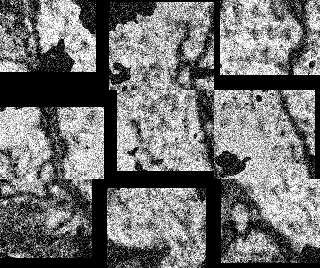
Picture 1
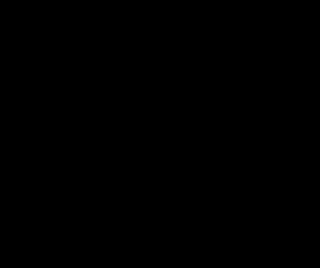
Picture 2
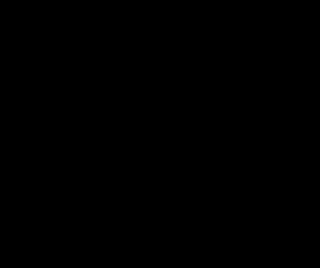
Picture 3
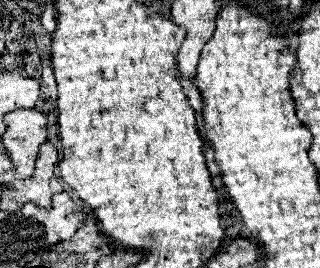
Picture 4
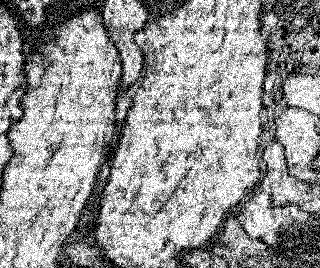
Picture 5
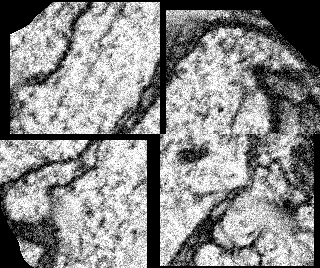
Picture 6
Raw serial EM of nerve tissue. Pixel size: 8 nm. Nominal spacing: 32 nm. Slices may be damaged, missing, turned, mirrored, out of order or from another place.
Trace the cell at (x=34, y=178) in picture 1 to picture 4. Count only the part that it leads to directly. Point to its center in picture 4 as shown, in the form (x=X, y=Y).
(x=27, y=129)

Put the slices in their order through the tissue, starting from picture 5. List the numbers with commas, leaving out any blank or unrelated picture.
5, 4, 6, 1

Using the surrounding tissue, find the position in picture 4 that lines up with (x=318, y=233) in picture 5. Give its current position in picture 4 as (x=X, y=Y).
(x=1, y=233)

